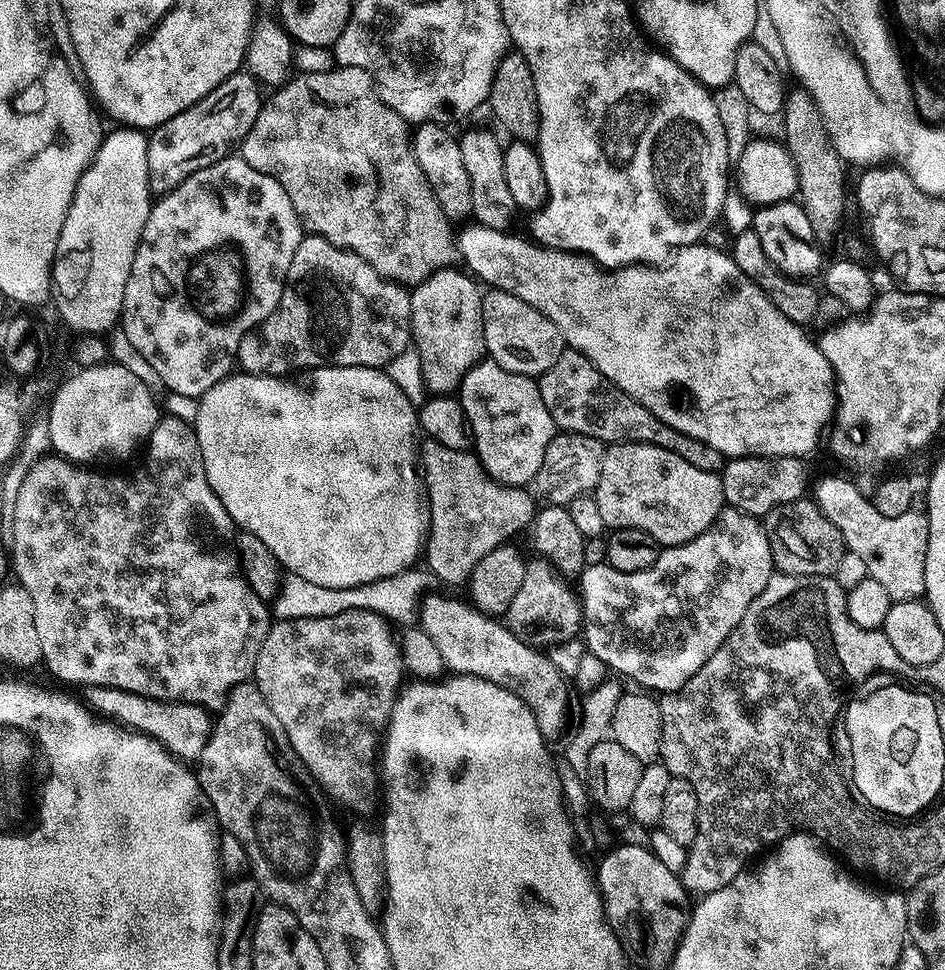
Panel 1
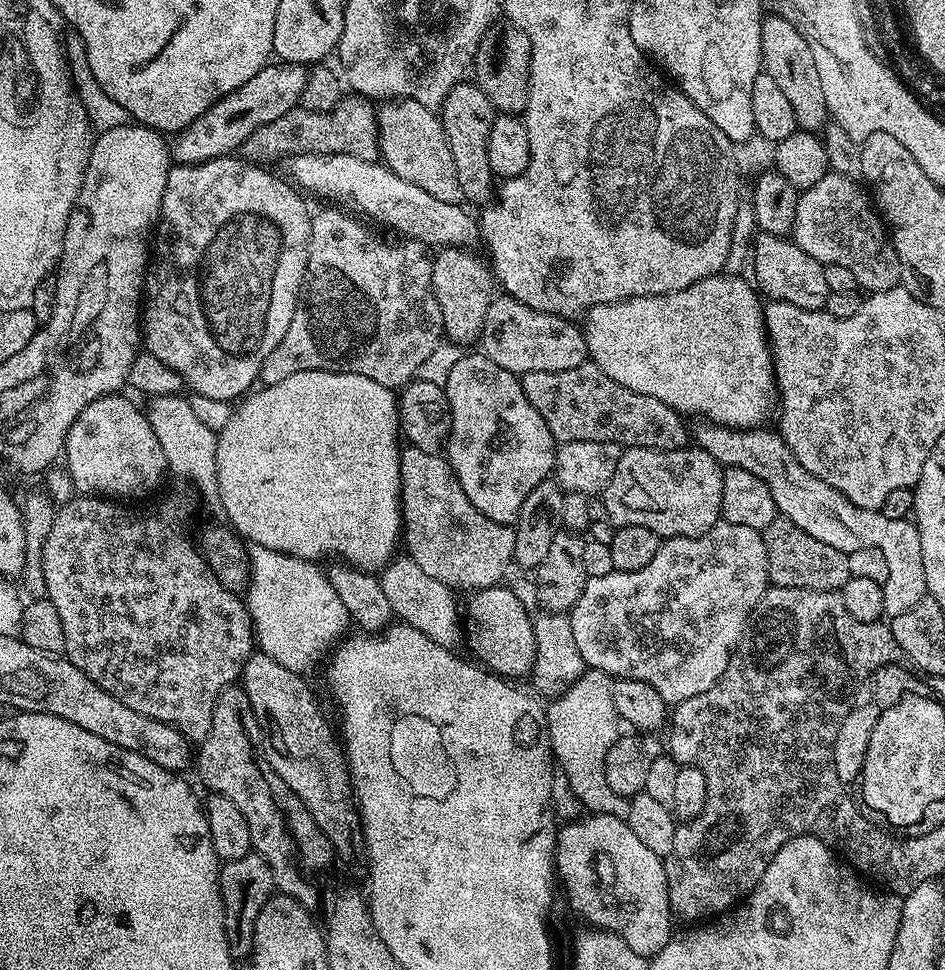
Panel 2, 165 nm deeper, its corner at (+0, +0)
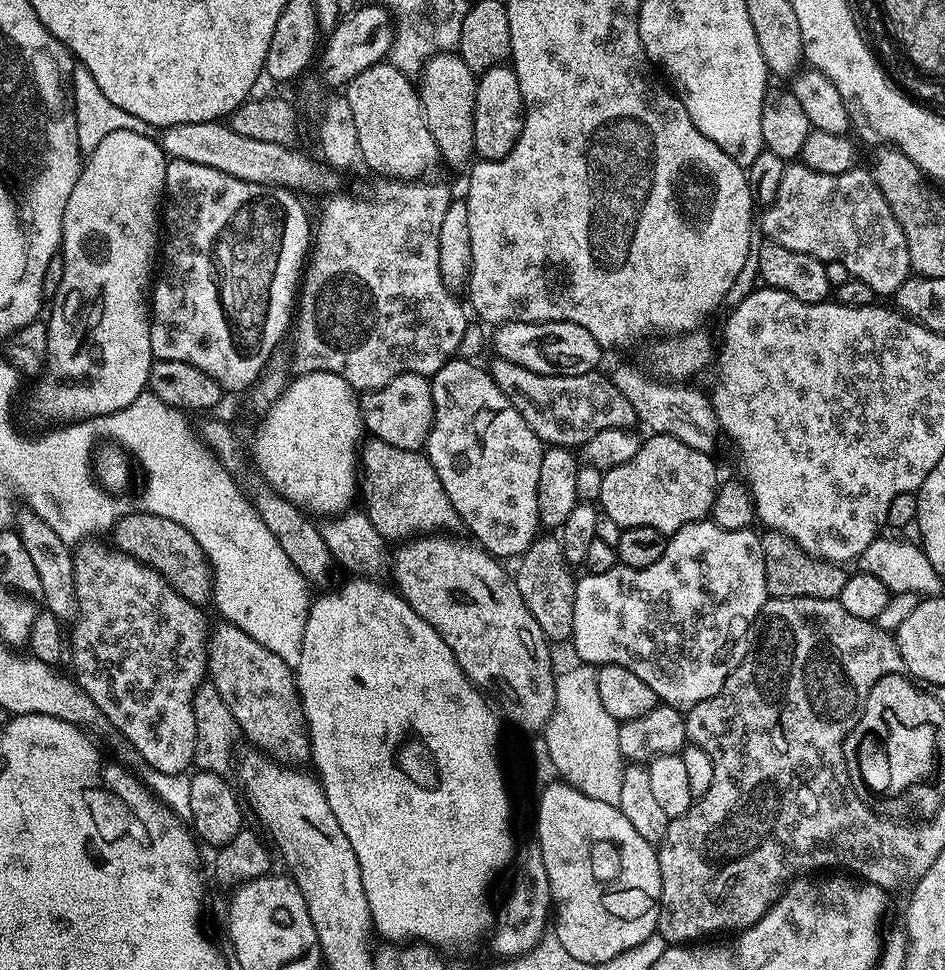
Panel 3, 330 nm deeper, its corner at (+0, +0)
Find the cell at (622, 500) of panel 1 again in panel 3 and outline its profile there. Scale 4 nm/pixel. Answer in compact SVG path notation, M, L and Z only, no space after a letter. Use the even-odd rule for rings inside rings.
M649 435L630 462L622 462L622 466L604 472L599 507L603 515L618 522L622 530L654 526L654 530L665 534L677 532L682 526L703 520L711 513L718 487L712 458L709 453L694 450L673 436Z

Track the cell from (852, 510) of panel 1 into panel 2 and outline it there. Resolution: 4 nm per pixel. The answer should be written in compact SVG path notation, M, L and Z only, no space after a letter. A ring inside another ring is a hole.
M700 422L697 428L691 429L690 436L695 447L706 450L706 454L714 457L724 468L750 470L754 478L762 478L762 482L766 482L766 490L770 490L770 498L774 498L777 513L783 519L794 522L794 526L806 530L810 538L818 538L818 542L826 542L826 546L834 546L834 550L839 552L850 553L866 546L882 550L888 571L883 584L885 617L903 614L927 596L922 538L915 523L911 519L886 518L886 514L874 508L856 508L854 502L800 465L779 431L764 431L763 427L737 430L721 424Z

